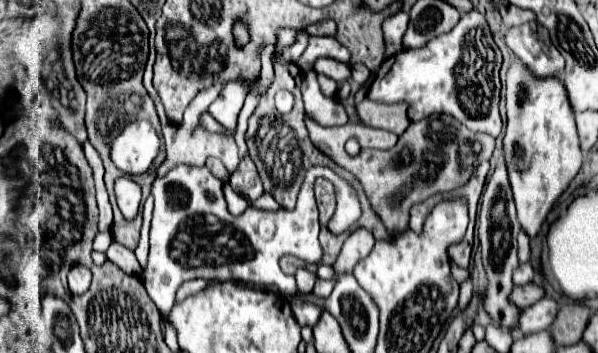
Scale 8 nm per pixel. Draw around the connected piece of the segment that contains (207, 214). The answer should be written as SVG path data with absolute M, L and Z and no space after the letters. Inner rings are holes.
M178 164L152 184L154 216L150 226L150 256L148 266L140 274L140 280L162 314L168 314L174 306L176 290L182 282L194 278L218 278L226 280L248 280L256 284L274 284L280 294L294 294L296 280L286 276L278 260L286 254L298 256L308 264L319 263L322 248L318 244L320 220L314 198L316 178L326 178L336 190L336 212L328 222L334 234L346 232L360 216L360 204L352 186L334 174L330 168L310 168L306 182L302 184L298 204L292 212L280 208L274 212L248 206L240 216L232 216L226 208L222 194L222 182L206 166ZM212 194L212 200L208 198Z

